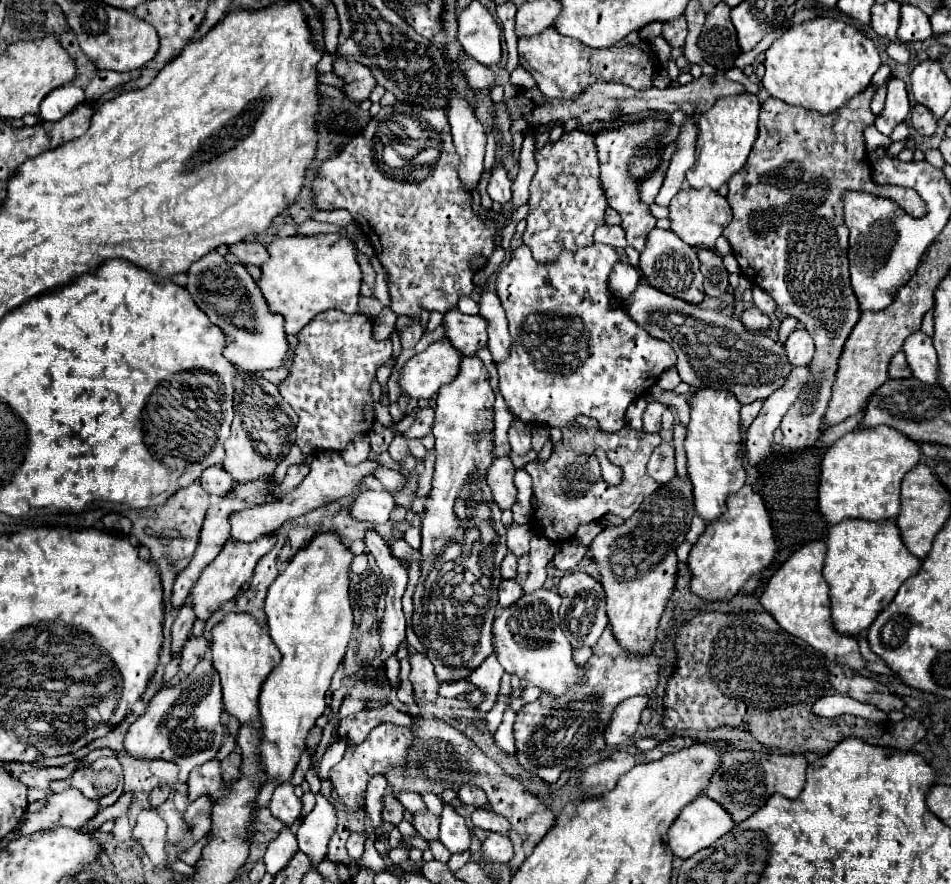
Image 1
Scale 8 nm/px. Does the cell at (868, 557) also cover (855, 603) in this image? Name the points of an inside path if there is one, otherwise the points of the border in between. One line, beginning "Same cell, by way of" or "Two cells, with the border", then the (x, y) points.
Same cell, by way of (870, 563)

